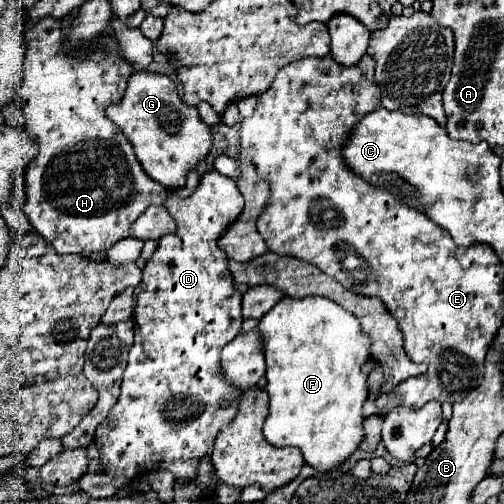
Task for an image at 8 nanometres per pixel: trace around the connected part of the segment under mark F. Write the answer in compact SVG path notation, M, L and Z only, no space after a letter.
M284 295L282 301L278 301L270 309L270 313L266 313L266 317L262 317L258 321L258 327L256 329L260 331L260 343L262 343L264 355L266 355L266 379L268 379L266 391L270 395L270 413L268 413L266 421L264 421L264 437L266 437L266 441L272 443L274 447L286 447L286 445L298 447L302 451L302 455L304 455L304 461L308 465L316 467L322 473L328 471L328 469L332 469L332 467L336 467L336 465L340 465L350 453L354 453L358 449L358 445L360 445L360 441L364 437L364 431L362 431L362 419L364 419L364 415L362 415L362 403L364 403L368 391L366 391L366 375L362 373L362 365L372 355L370 355L370 339L362 333L358 319L352 313L348 313L346 309L342 309L338 303L334 303L334 301L326 299L326 297L314 297L314 295L310 295L310 297L294 299L294 297L286 297Z

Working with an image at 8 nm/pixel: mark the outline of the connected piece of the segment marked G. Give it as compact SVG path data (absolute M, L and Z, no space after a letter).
M134 69L128 79L124 97L110 105L106 115L132 143L144 171L168 189L184 187L188 169L196 167L212 145L210 127L200 119L196 107L184 105L184 101L178 97L176 83L162 73Z

